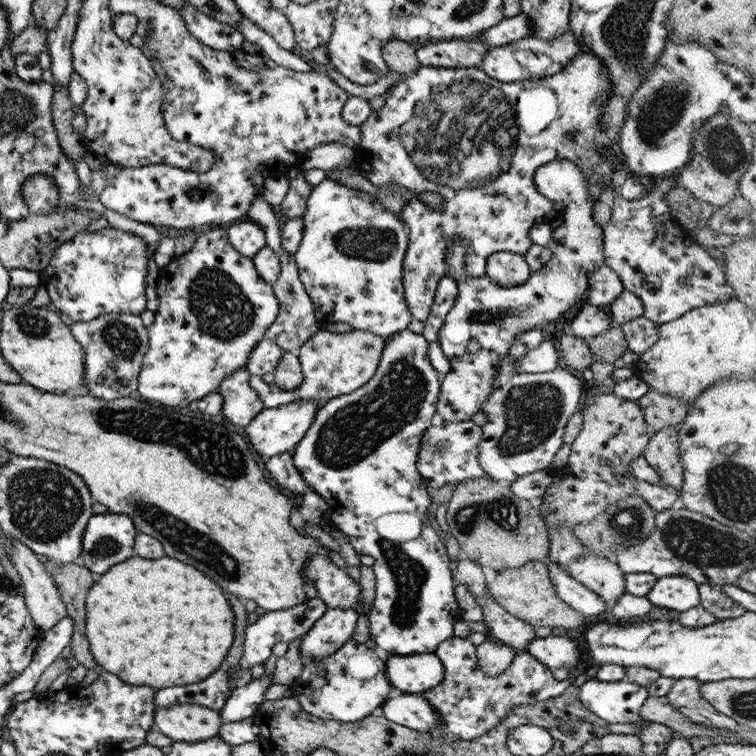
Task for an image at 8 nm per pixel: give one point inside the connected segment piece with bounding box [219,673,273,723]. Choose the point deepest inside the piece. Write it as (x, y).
(243, 703)

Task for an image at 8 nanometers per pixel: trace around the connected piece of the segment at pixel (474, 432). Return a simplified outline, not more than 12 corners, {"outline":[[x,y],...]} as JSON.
{"outline":[[430,425],[418,447],[426,488],[489,478],[482,427]]}

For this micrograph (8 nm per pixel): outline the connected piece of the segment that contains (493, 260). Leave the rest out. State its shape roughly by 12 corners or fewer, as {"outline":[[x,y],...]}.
{"outline":[[523,255],[489,256],[485,276],[510,288],[525,284],[531,271]]}

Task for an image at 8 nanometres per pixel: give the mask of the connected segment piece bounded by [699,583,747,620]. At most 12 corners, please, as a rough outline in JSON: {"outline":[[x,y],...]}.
{"outline":[[699,584],[700,605],[716,618],[747,610],[720,588]]}

